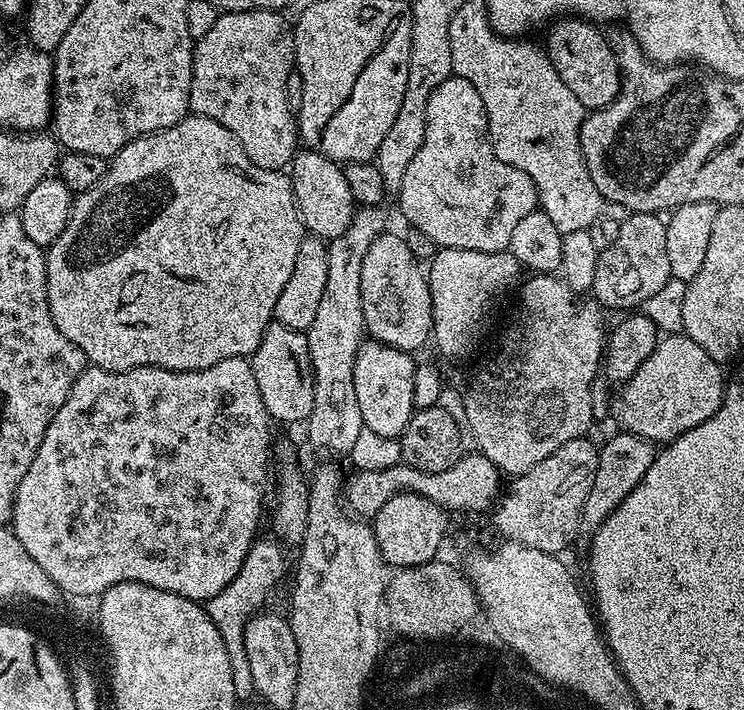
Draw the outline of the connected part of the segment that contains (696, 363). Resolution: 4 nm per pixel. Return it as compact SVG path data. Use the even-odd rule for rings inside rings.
M668 334L656 343L654 354L634 370L629 380L619 385L620 397L612 404L612 416L620 423L619 427L625 432L651 440L657 446L663 446L677 440L686 430L694 430L694 426L702 426L720 409L724 401L726 387L725 370L722 364L715 361L705 350L685 334Z

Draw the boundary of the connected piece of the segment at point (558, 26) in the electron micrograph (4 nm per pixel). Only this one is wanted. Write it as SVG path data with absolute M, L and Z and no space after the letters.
M556 18L551 21L546 51L558 78L574 93L574 98L582 102L585 110L595 110L610 106L620 93L620 64L614 50L608 44L607 35L599 32L595 23L583 18Z

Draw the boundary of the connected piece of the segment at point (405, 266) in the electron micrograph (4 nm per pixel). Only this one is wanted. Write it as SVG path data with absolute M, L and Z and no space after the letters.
M385 230L378 238L374 238L370 250L366 250L366 258L362 258L360 293L364 327L371 339L381 340L386 346L409 354L415 353L415 348L422 347L424 343L429 343L432 334L432 303L426 272L421 261L416 260L414 254L410 252L403 235L395 236L392 230Z

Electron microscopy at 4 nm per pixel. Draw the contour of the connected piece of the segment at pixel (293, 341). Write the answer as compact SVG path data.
M275 322L268 324L262 334L262 342L250 358L250 363L254 370L254 382L258 382L258 394L262 394L262 406L266 406L269 417L273 421L281 420L284 424L296 424L299 420L300 423L307 421L314 406L314 382L307 335L298 330L290 330L290 326L282 326Z

